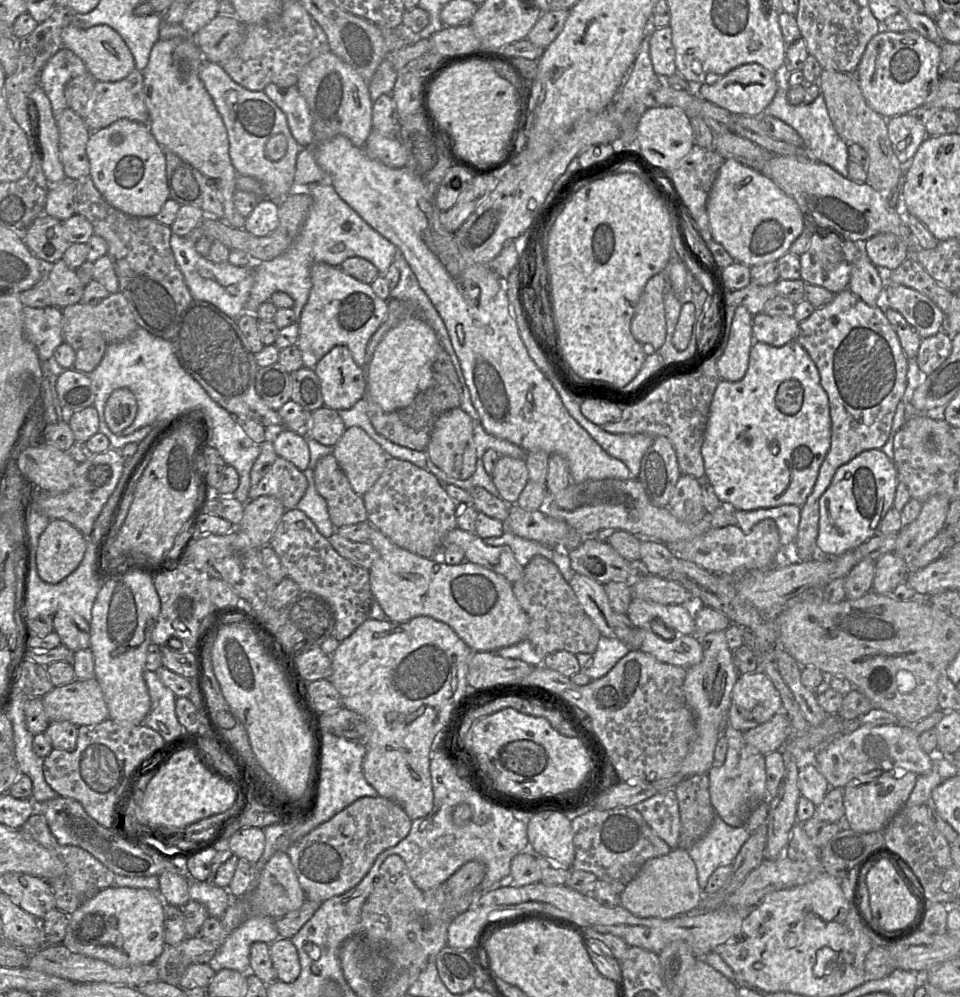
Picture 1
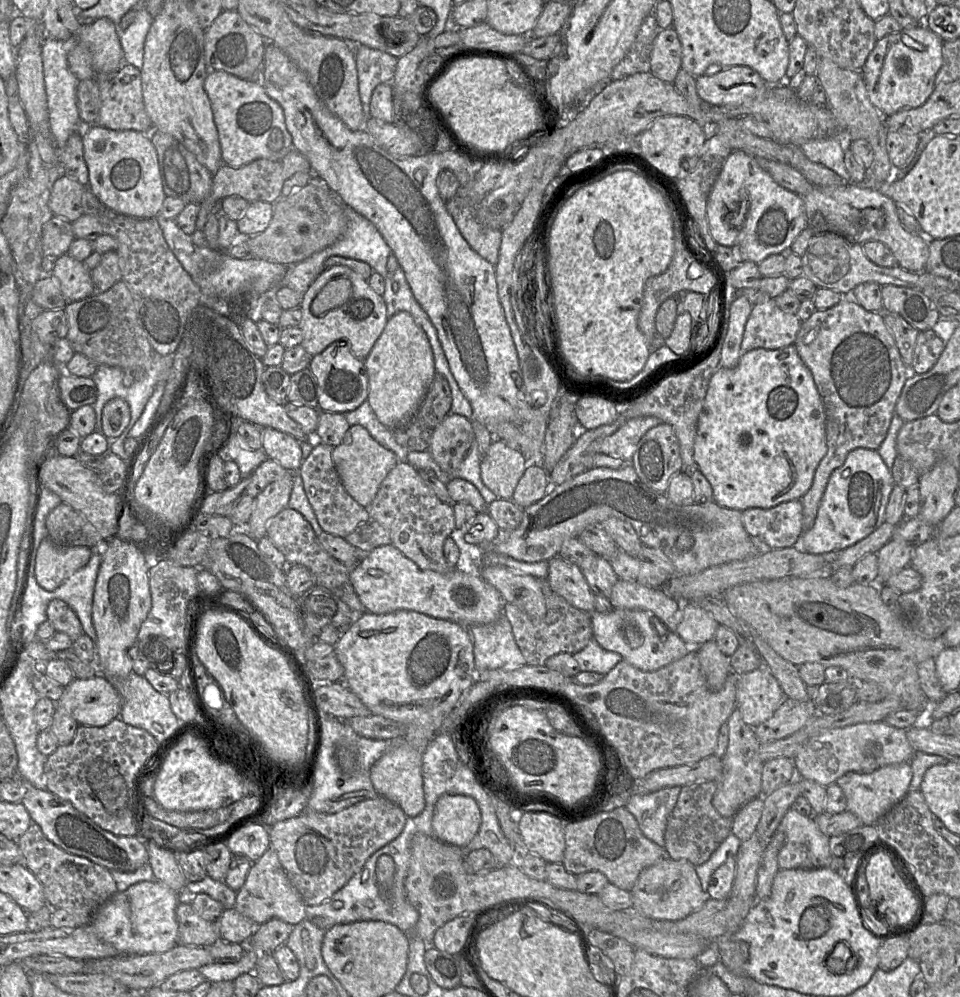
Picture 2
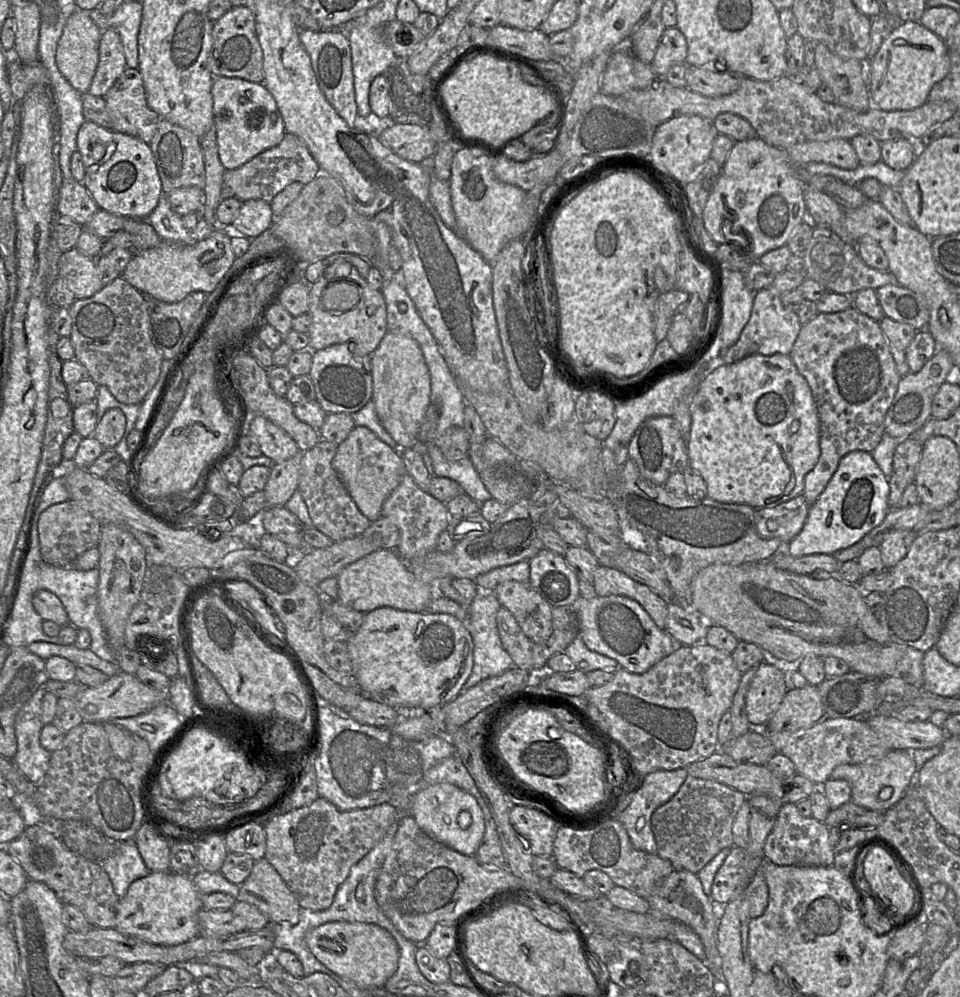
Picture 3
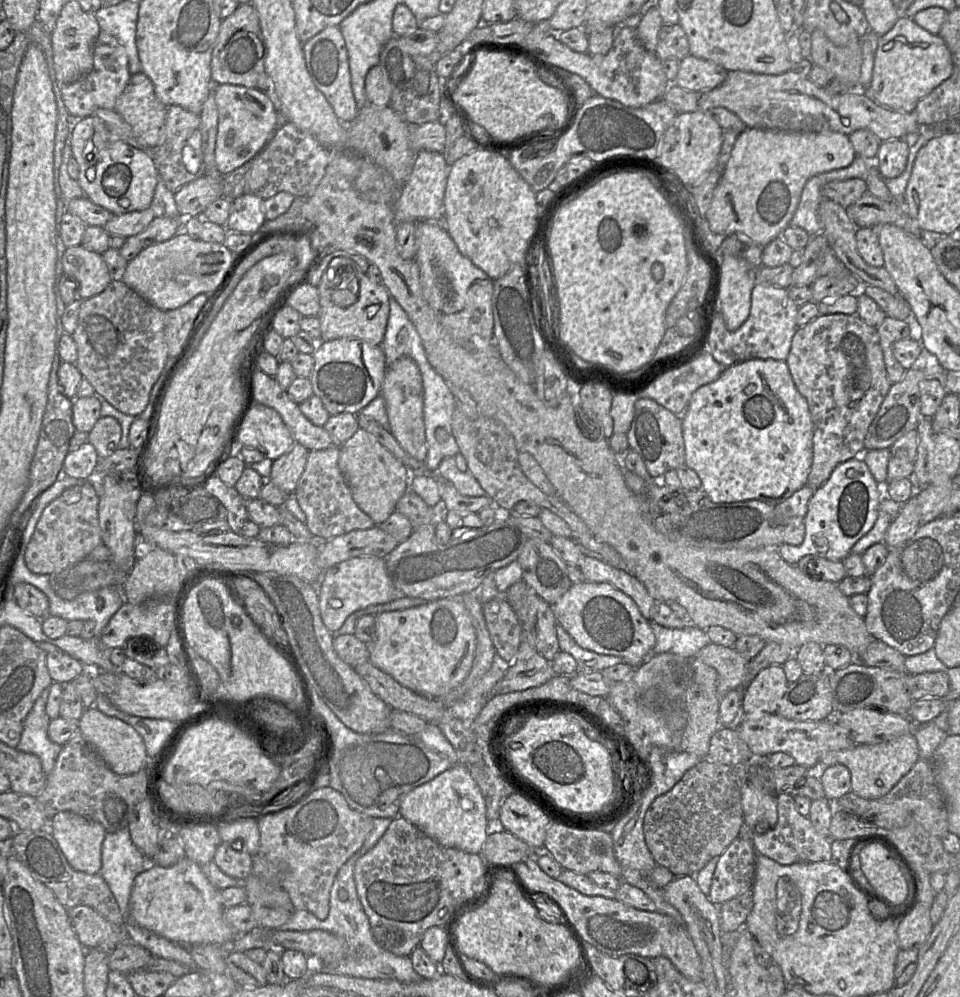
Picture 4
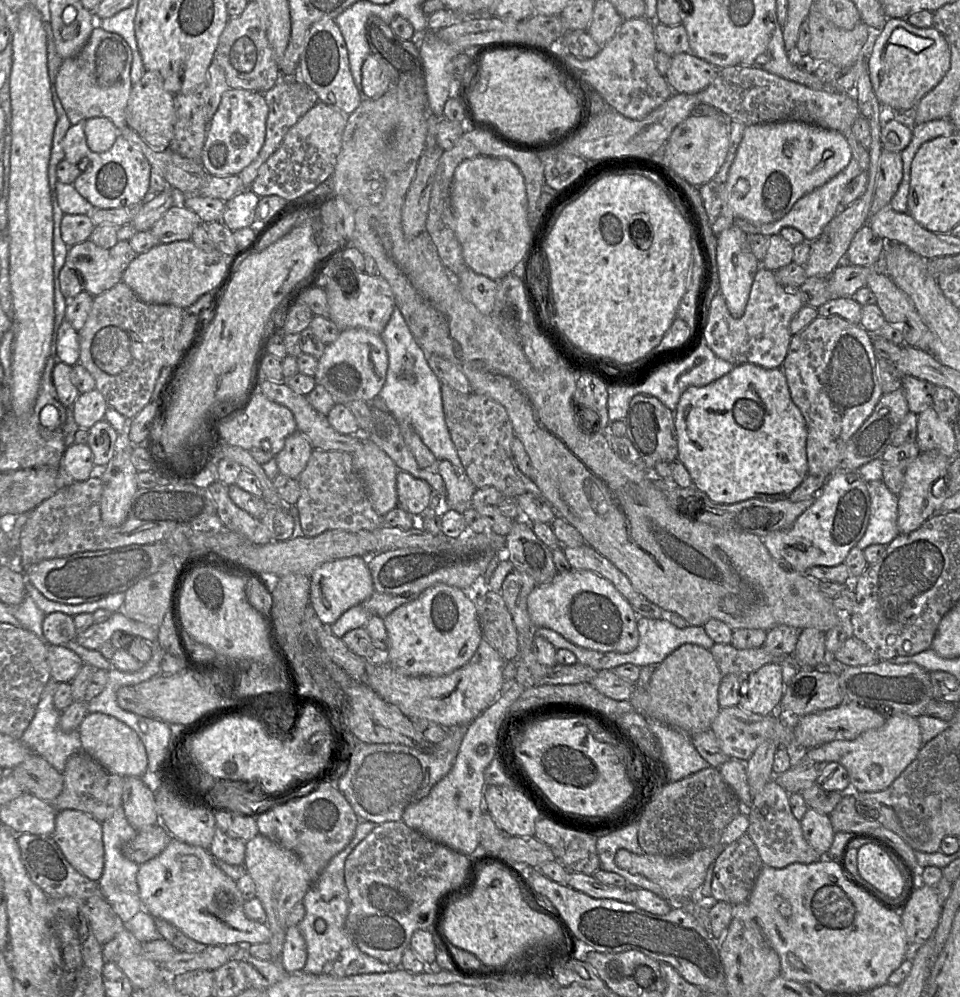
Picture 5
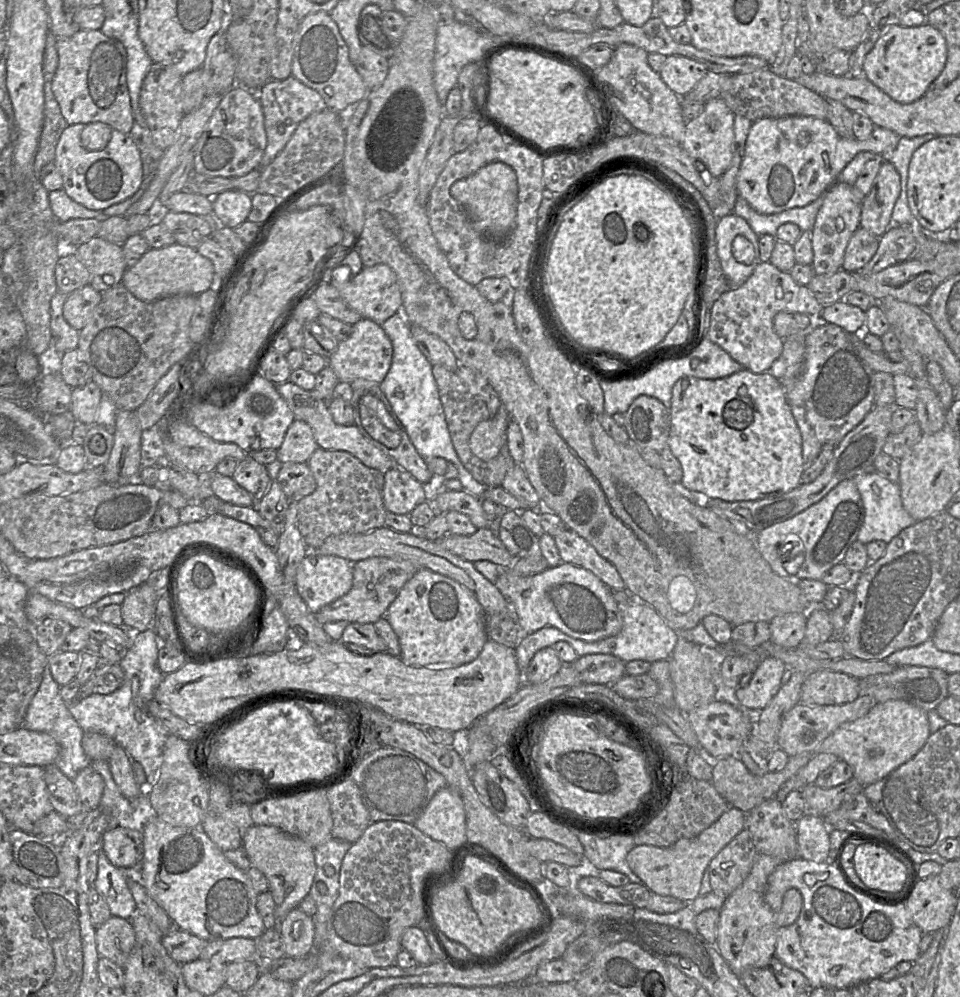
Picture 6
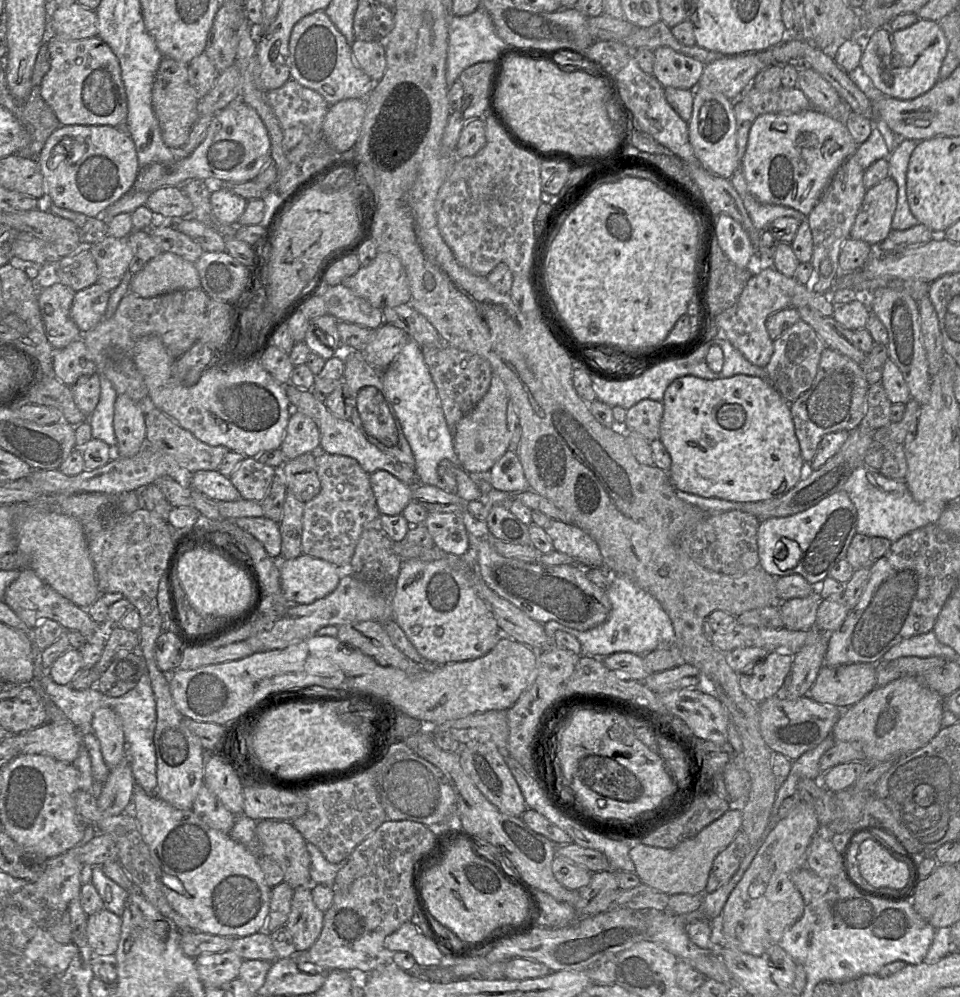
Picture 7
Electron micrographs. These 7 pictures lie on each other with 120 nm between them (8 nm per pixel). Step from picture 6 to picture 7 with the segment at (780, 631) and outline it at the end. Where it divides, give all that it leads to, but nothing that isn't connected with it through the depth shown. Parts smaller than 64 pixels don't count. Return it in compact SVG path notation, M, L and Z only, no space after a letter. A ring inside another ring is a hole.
M817 590L804 598L792 598L780 604L784 628L792 631L816 629L816 615L821 598Z

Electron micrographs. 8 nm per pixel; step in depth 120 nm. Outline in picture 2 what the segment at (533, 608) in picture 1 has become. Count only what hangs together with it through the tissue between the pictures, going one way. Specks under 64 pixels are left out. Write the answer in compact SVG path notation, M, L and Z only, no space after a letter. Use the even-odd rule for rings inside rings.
M546 579L538 580L546 603L546 615L542 620L533 622L524 611L510 603L505 603L502 611L502 615L511 625L515 642L526 664L531 666L544 666L546 660L556 654L574 655L584 649L593 637L590 614L573 607L557 595Z

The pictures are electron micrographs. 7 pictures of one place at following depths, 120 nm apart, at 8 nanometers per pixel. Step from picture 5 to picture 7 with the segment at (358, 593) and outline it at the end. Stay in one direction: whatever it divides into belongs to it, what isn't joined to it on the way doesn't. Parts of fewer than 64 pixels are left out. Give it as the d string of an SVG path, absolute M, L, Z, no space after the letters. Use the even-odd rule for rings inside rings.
M306 554L279 560L281 590L290 604L311 604L333 592L343 574L334 564Z

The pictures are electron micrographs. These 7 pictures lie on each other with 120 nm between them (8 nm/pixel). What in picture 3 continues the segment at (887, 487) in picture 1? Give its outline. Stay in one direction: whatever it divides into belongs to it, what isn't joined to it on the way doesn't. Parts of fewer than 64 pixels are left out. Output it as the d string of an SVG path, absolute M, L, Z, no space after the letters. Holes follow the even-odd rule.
M852 451L842 457L837 470L818 499L809 507L801 532L784 548L793 557L834 554L846 549L877 527L889 511L889 482L871 453Z

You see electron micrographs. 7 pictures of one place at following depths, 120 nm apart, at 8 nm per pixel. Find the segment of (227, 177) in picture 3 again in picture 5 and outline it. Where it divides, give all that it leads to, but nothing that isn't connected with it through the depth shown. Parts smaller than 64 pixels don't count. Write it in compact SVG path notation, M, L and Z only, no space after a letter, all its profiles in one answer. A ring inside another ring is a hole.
M318 101L284 135L277 150L260 166L250 190L259 197L276 195L296 200L329 180L341 151L347 115Z

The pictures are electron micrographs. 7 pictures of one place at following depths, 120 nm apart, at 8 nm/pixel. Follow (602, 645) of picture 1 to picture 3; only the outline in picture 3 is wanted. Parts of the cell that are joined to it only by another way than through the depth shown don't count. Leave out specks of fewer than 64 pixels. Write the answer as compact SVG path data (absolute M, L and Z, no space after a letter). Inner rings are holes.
M580 637L571 642L563 653L573 661L576 670L585 674L594 670L616 672L620 668L616 660L589 650Z

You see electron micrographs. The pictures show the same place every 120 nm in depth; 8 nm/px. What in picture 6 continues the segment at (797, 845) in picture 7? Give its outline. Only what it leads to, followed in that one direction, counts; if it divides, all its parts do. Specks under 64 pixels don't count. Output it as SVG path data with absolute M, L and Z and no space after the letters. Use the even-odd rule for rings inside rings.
M758 853L748 877L726 898L720 909L716 948L738 976L747 969L767 966L775 954L778 930L792 925L800 915L803 898L795 888L785 892L778 912L772 911L765 902L768 878L781 863L776 857Z

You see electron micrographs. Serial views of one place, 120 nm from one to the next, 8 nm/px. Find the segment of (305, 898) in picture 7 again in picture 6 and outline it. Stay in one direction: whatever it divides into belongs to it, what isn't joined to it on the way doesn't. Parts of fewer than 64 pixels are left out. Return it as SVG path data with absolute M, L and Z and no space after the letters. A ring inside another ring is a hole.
M299 907L292 909L280 924L285 957L300 958L314 950L315 926L313 917Z

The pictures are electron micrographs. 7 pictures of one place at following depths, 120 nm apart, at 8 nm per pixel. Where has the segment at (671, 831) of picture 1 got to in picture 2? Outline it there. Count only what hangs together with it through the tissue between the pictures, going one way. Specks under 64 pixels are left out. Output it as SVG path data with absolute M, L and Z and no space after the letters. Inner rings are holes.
M672 786L646 794L633 794L625 805L636 818L642 833L661 847L665 845L667 821L680 790L680 786Z

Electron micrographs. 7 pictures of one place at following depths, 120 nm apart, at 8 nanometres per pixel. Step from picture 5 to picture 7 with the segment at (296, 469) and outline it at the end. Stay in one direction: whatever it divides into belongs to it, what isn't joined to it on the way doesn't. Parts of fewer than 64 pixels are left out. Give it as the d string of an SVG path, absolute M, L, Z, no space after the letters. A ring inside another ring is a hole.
M292 410L280 449L286 460L318 452L320 432L316 423L307 415Z

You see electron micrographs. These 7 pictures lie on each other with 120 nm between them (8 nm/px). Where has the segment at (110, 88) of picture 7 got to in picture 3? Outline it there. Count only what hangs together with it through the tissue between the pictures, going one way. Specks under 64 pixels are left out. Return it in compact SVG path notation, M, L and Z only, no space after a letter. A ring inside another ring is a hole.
M113 29L102 31L99 43L99 61L87 92L104 97L126 69L126 60L120 37Z

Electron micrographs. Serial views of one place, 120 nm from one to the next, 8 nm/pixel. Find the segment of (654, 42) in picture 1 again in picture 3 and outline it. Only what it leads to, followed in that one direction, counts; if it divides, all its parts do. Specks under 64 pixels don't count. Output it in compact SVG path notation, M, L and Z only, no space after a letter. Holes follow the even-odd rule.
M665 28L651 67L658 77L665 77L676 64L686 63L687 42L678 28Z

